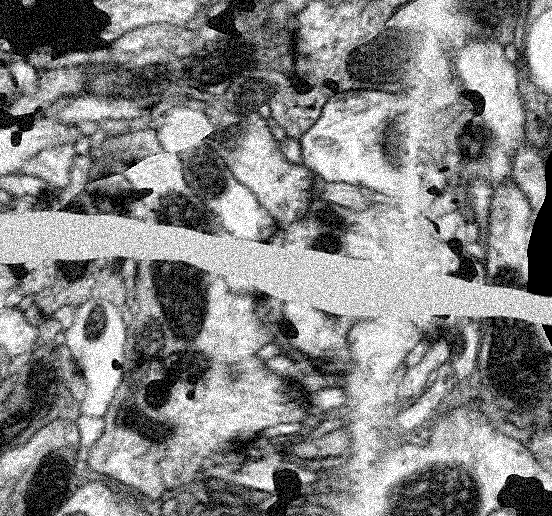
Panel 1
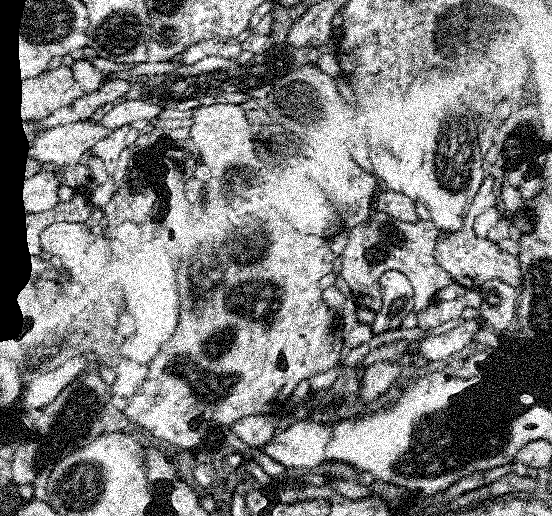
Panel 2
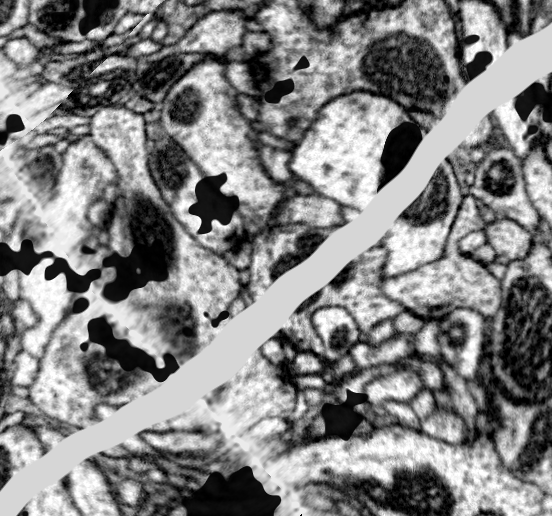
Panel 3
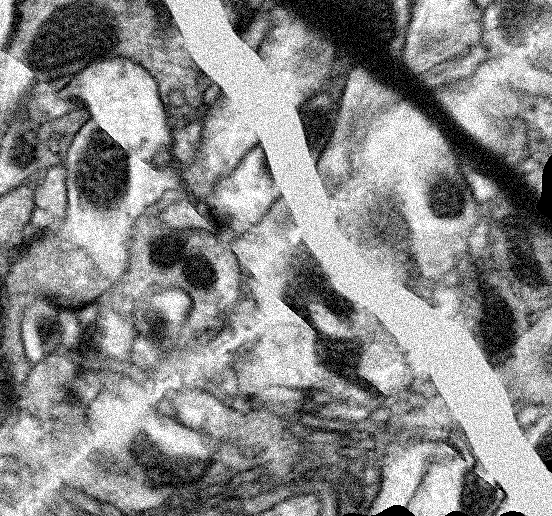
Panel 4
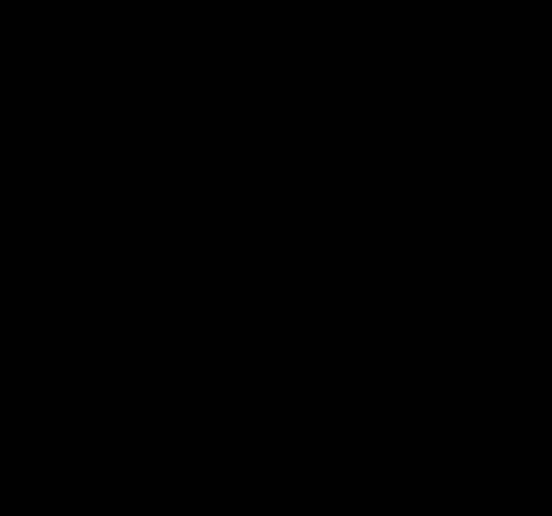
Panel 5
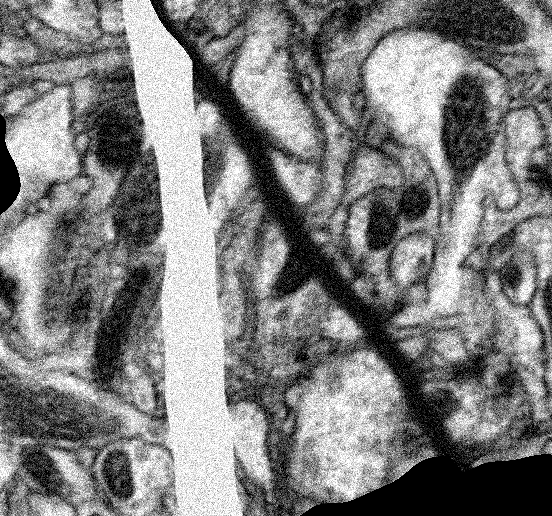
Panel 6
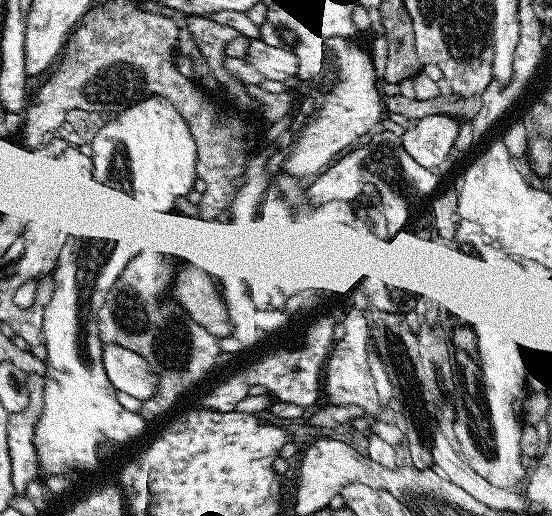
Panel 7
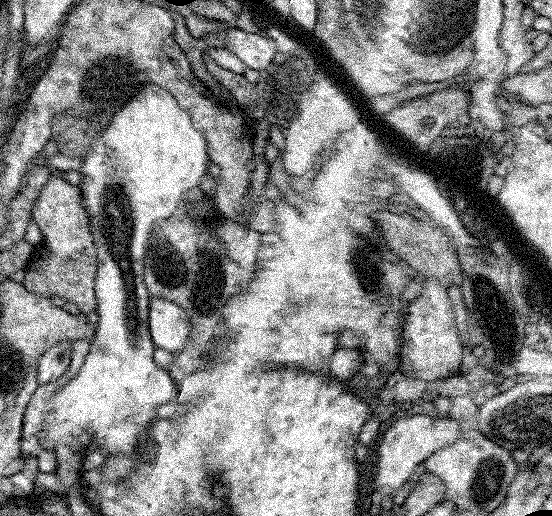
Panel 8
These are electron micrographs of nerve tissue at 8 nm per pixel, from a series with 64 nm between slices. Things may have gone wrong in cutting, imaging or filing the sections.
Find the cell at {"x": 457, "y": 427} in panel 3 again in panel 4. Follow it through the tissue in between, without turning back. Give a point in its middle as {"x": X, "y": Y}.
{"x": 73, "y": 411}

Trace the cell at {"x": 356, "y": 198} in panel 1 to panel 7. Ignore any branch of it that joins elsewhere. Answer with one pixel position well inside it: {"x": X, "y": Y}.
{"x": 192, "y": 288}

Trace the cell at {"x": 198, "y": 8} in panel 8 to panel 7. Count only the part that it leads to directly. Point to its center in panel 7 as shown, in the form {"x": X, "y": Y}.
{"x": 241, "y": 23}

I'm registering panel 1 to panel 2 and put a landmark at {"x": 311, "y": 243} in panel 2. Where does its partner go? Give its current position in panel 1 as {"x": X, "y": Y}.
{"x": 241, "y": 307}

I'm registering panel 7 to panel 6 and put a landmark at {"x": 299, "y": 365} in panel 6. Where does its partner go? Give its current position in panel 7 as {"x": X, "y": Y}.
{"x": 270, "y": 414}

